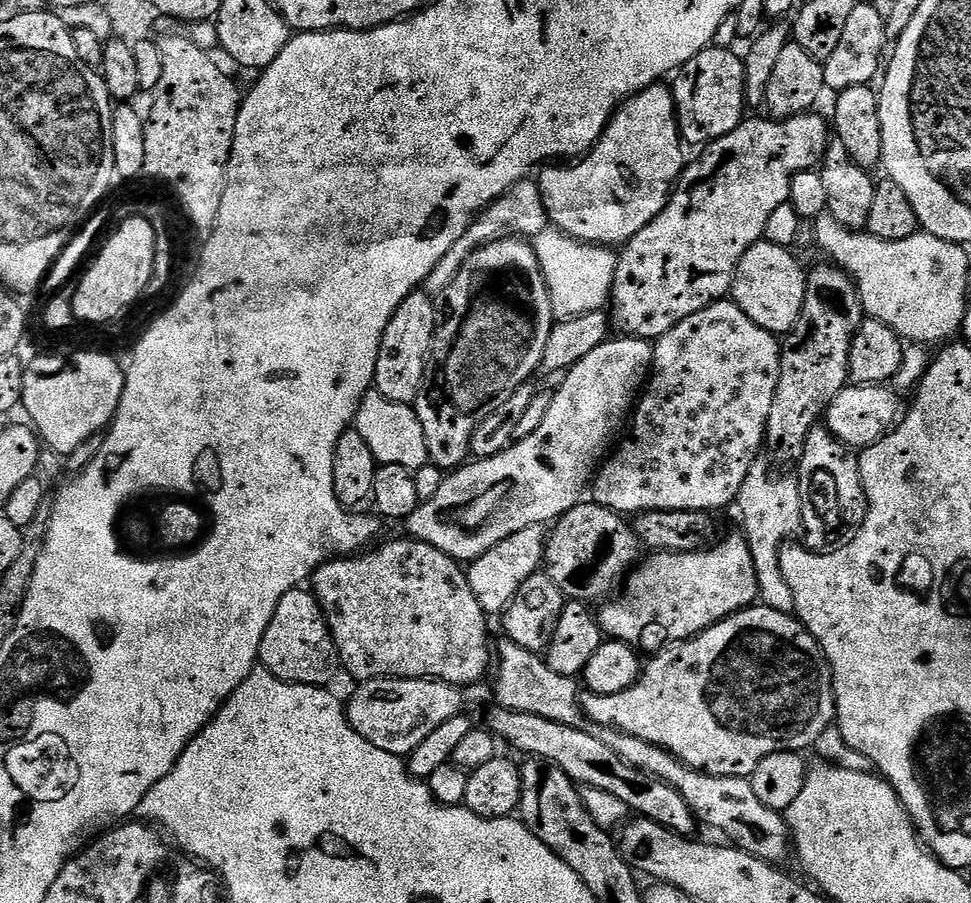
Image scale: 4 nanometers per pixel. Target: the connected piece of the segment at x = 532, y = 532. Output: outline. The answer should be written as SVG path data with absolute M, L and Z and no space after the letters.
M545 525L526 526L526 530L518 530L518 534L510 534L510 538L502 538L498 546L490 546L486 554L482 554L467 565L470 590L474 590L474 598L478 598L478 606L482 606L486 614L503 613L514 598L518 586L522 586L522 582L526 582L530 574L541 571L545 543Z

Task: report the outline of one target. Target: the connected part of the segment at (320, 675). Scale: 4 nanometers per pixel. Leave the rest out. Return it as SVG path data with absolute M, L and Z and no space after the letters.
M303 587L295 588L284 595L282 602L278 602L274 618L270 618L270 626L266 626L266 634L262 638L258 664L288 684L305 684L315 688L331 685L331 680L336 676L336 668L338 672L336 644L332 641L332 631L328 629L324 611L320 609L320 604L311 591Z

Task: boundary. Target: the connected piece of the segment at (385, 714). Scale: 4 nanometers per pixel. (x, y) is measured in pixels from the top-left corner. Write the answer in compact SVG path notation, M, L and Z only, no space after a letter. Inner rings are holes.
M381 678L366 680L349 700L346 700L348 725L366 742L374 742L378 750L386 750L401 758L414 751L429 734L434 734L442 722L461 715L464 696L459 687L441 680L397 680Z

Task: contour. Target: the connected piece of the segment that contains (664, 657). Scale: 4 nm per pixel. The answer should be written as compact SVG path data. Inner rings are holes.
M763 606L744 608L735 612L722 622L710 626L704 632L692 636L689 640L681 640L679 644L670 644L667 648L655 653L652 660L643 665L640 677L636 679L626 690L618 694L594 694L585 691L582 696L582 703L585 714L596 723L602 726L616 728L618 731L633 735L644 742L654 742L654 746L662 746L670 754L683 762L688 768L696 772L705 772L711 776L743 776L751 777L752 772L770 754L779 752L803 753L803 748L811 749L816 739L828 728L833 727L836 718L836 695L832 689L832 671L828 669L828 659L818 646L818 642L810 633L804 629L804 625L796 619L795 615L770 610Z

